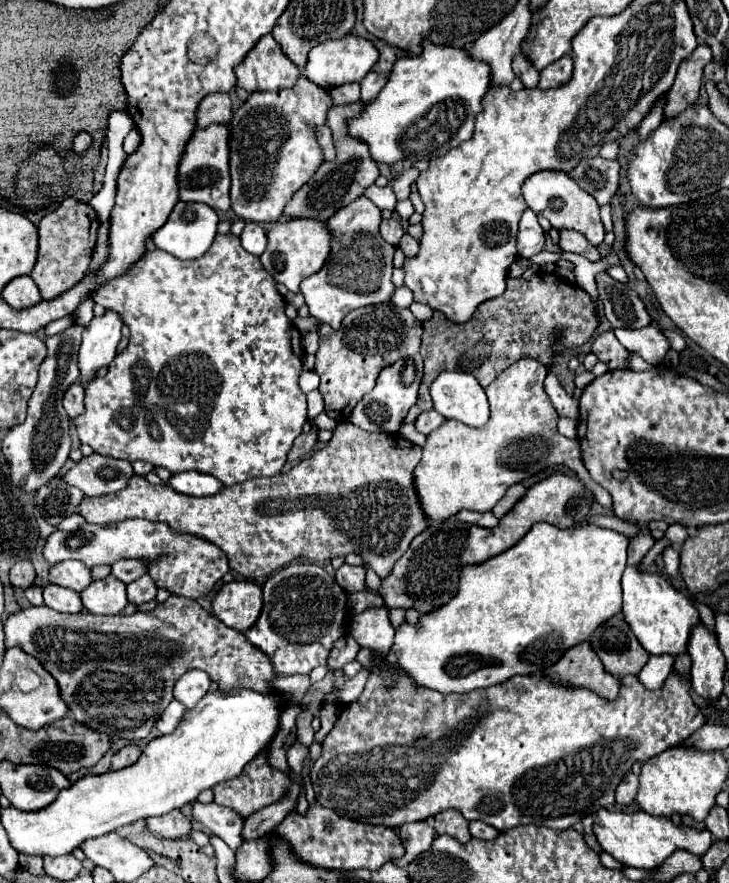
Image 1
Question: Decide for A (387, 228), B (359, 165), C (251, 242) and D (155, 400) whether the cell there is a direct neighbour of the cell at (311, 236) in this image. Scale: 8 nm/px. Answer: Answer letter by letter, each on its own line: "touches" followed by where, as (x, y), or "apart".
A: apart
B: touches (308, 218)
C: touches (266, 245)
D: touches (267, 270)

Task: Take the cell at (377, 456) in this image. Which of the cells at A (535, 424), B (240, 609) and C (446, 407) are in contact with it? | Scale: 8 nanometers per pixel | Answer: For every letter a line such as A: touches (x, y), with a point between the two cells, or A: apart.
A: touches (416, 489)
B: touches (249, 579)
C: apart

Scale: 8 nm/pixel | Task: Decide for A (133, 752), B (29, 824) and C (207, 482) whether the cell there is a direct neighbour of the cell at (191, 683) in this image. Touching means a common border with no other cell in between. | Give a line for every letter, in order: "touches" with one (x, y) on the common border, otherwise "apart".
A: apart
B: touches (198, 701)
C: apart

